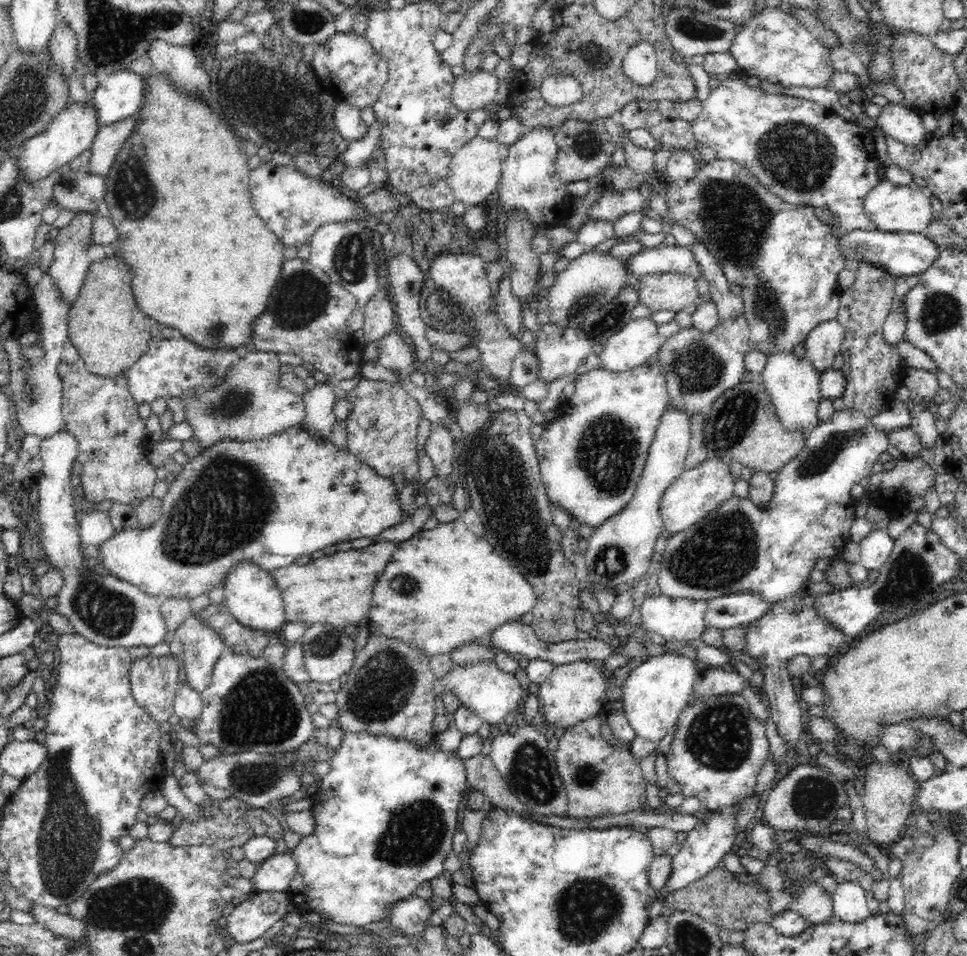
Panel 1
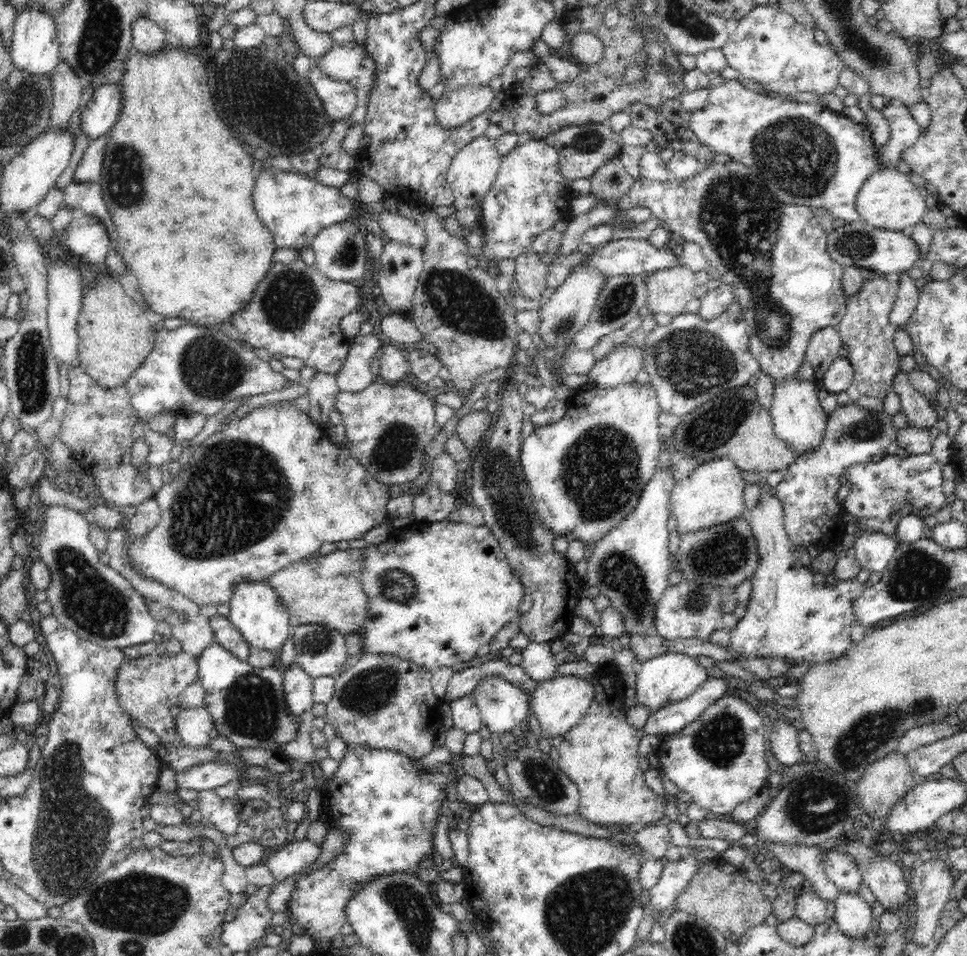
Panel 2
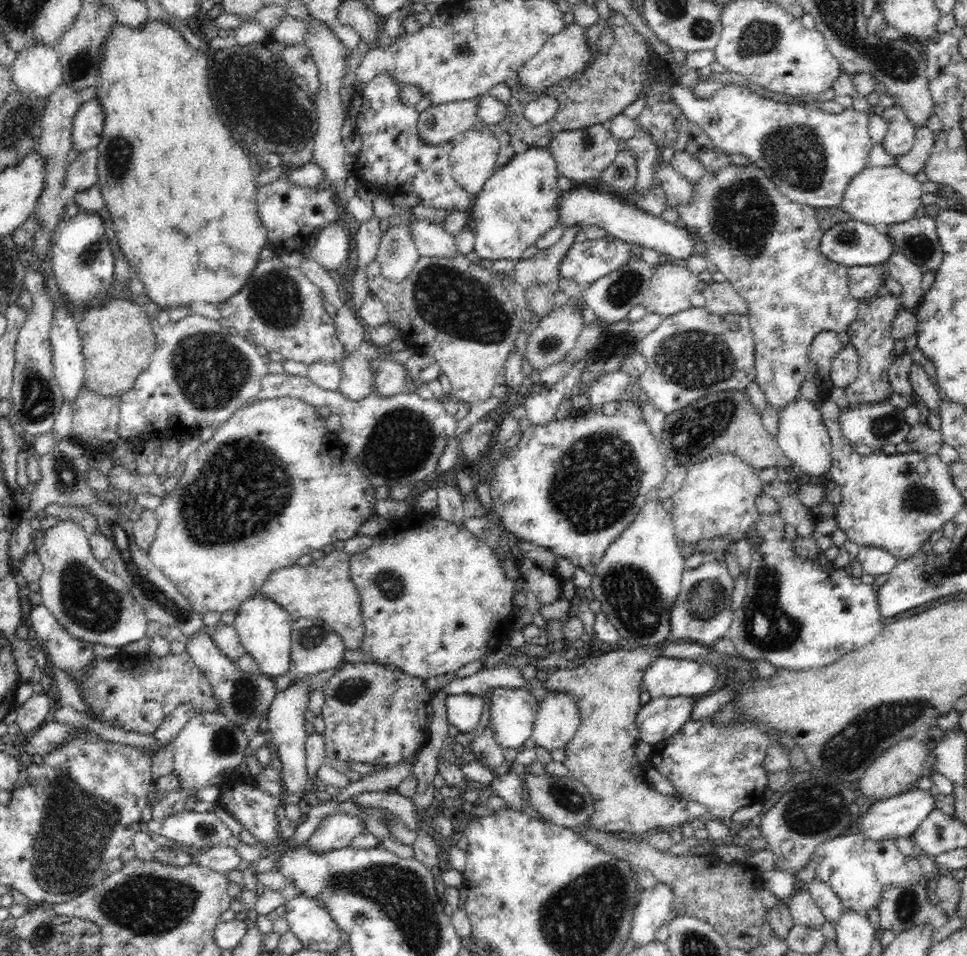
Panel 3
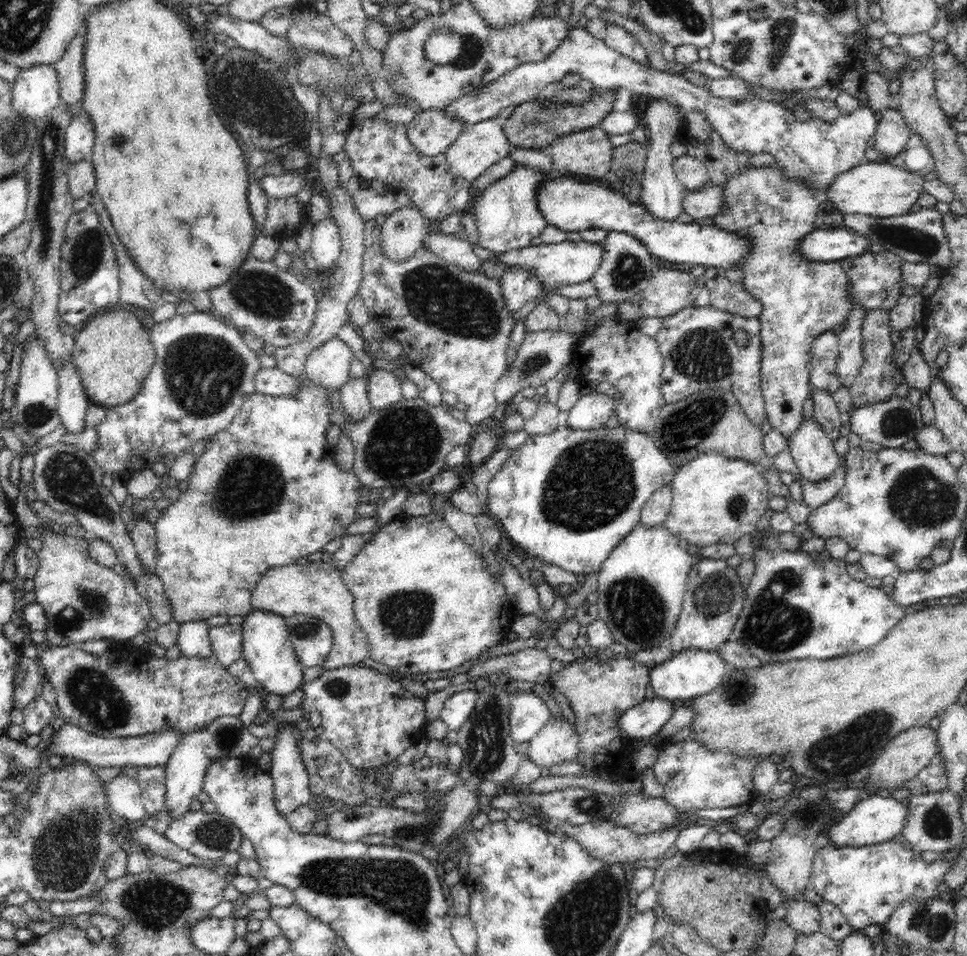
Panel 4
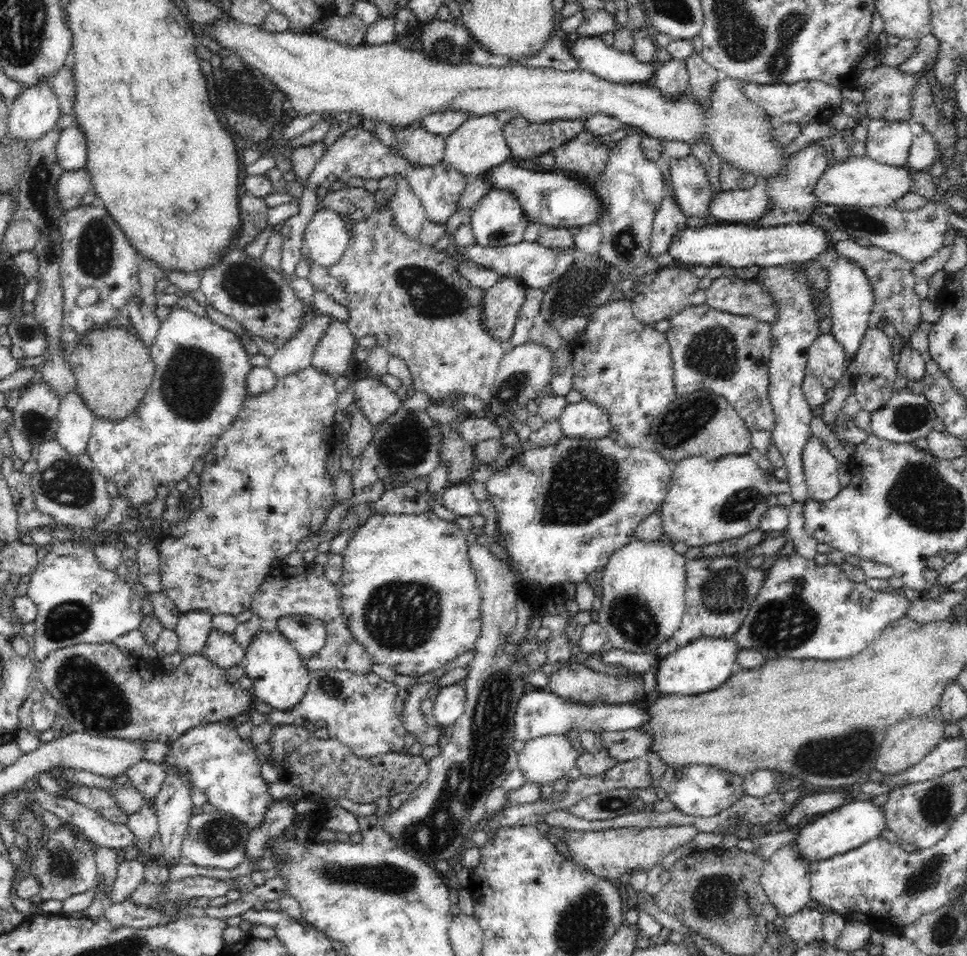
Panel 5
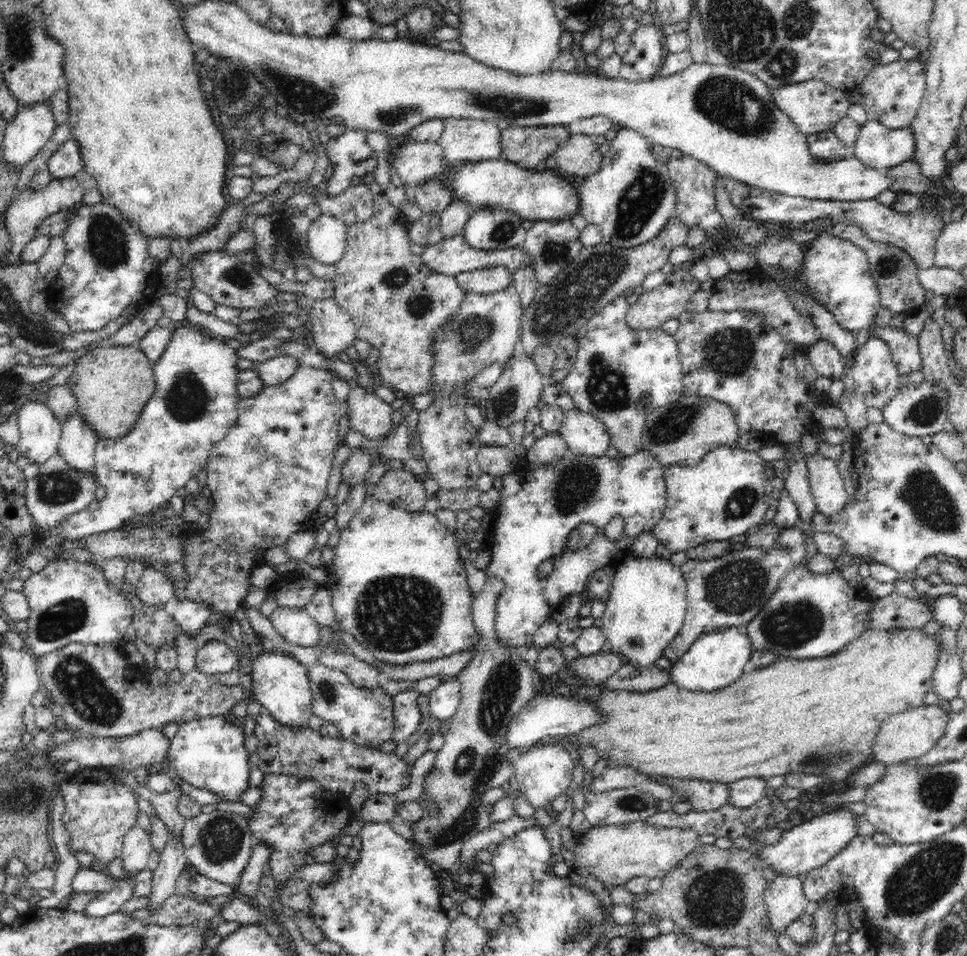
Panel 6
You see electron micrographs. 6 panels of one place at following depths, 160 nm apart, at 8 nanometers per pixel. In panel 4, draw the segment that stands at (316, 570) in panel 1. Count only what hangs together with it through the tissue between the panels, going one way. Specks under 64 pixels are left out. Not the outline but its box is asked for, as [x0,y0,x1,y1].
[251,560,369,671]

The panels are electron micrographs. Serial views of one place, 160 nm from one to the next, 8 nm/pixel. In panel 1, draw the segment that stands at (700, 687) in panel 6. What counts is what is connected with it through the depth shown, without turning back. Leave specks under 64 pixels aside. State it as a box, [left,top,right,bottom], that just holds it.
[621,652,700,744]

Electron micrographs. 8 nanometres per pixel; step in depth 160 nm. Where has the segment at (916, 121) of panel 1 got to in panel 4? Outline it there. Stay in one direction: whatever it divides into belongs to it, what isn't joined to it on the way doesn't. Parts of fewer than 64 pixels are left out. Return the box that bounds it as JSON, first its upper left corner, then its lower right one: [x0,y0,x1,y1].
[873,109,913,161]

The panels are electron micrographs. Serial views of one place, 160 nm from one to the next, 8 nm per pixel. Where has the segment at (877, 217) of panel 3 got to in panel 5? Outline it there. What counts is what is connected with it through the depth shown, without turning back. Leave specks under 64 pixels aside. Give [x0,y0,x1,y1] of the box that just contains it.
[813,154,911,207]

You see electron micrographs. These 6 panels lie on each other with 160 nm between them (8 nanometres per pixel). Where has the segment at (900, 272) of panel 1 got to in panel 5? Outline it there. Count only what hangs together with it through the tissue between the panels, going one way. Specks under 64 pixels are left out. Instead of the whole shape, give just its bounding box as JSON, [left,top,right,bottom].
[487,160,836,272]

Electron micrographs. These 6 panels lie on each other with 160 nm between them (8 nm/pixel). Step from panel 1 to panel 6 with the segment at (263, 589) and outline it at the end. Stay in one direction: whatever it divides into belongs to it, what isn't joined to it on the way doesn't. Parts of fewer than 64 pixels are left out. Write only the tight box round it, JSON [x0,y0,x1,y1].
[250,650,312,728]

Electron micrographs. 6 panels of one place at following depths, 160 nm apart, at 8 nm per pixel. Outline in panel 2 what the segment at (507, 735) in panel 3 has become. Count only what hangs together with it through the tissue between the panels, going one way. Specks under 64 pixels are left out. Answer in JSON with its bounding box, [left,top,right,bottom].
[471,676,530,736]

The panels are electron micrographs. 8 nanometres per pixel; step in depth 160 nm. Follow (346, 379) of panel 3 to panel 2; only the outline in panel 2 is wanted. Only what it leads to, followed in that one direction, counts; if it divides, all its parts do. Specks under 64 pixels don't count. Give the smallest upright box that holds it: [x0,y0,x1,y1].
[337,334,384,392]

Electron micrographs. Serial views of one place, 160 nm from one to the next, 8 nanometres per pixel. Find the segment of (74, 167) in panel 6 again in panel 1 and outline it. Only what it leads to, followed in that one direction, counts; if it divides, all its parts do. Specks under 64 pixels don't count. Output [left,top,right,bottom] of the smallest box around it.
[90,69,144,128]

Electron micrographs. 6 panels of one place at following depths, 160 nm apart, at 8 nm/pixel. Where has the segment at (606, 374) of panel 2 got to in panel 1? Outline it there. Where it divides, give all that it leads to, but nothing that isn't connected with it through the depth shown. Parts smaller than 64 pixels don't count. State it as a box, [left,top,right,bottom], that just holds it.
[602,316,662,373]

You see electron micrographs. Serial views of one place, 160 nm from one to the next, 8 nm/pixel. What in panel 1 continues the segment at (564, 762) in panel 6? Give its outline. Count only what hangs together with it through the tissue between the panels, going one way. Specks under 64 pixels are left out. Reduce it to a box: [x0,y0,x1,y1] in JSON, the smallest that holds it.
[536,660,607,728]

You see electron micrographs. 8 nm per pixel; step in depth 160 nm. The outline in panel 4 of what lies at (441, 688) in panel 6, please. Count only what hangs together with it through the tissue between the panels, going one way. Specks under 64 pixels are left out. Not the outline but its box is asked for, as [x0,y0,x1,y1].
[439,689,478,730]

